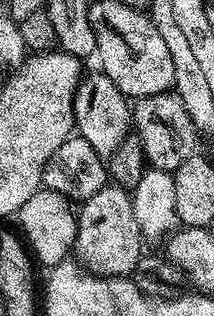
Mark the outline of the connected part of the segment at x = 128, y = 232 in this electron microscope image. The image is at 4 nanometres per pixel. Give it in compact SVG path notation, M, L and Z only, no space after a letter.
M117 184L102 186L96 196L81 203L76 217L76 258L87 270L103 276L130 276L137 271L144 257L144 239L140 224L136 224L131 191Z

